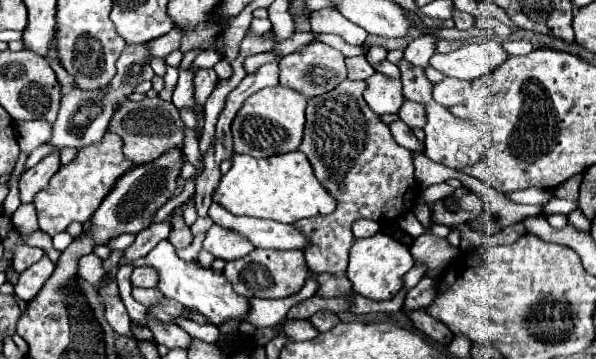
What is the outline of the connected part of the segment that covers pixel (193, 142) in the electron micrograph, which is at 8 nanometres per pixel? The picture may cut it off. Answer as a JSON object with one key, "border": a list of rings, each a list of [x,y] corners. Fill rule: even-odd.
{"border":[[[186,129],[186,147],[184,147],[182,151],[184,151],[184,159],[186,159],[186,161],[190,161],[192,165],[198,163],[198,159],[200,159],[198,139],[196,139],[196,135],[194,135],[192,129]]]}

